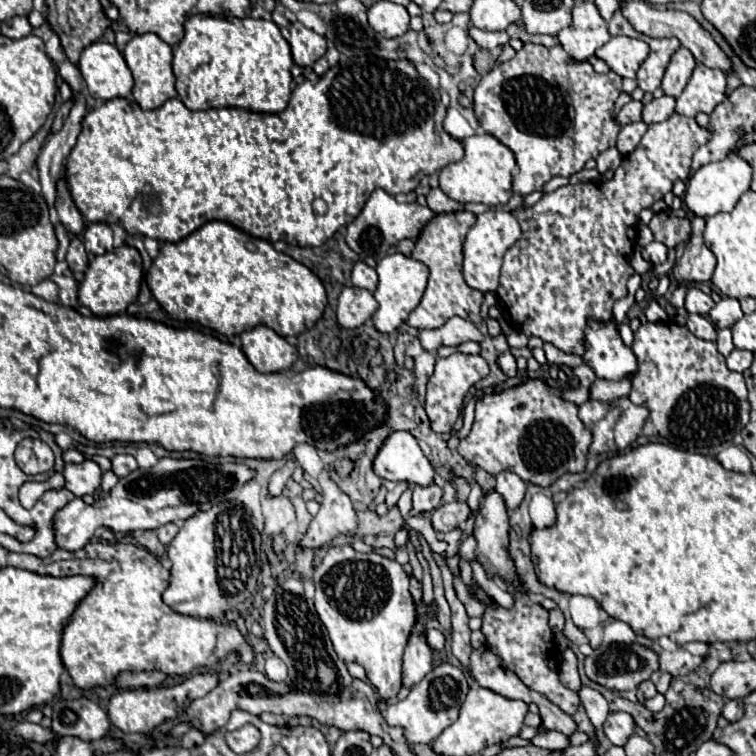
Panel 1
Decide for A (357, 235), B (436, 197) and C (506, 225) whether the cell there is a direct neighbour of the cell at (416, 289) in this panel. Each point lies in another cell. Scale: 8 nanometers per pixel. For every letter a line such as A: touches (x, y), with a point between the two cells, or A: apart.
A: touches (386, 254)
B: apart
C: apart

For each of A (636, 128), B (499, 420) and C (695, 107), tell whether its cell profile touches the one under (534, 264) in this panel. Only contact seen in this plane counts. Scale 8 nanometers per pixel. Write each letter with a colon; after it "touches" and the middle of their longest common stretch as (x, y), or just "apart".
A: touches (639, 142)
B: apart
C: touches (684, 115)

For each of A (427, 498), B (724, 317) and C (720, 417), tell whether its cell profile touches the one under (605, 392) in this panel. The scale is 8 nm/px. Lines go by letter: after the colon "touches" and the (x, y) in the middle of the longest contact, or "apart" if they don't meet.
A: apart
B: apart
C: touches (631, 385)

